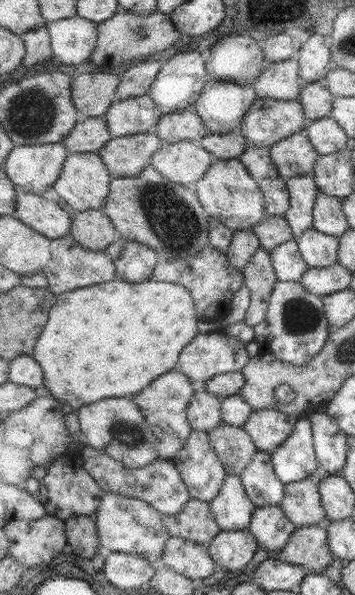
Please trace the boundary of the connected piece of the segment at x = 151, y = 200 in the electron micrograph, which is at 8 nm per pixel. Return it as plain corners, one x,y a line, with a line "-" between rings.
152,165
146,167
136,177
113,176
109,198
102,210
113,221
114,227
122,238
146,244
153,248
163,261
190,258
209,246
210,236
208,234
210,234
211,216
206,213
198,195
192,194
187,186
162,176
162,173

